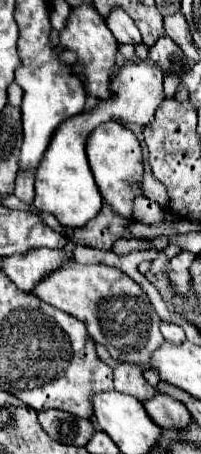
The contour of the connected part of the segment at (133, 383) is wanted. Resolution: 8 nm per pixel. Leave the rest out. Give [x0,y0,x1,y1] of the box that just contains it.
[115,364,155,402]

